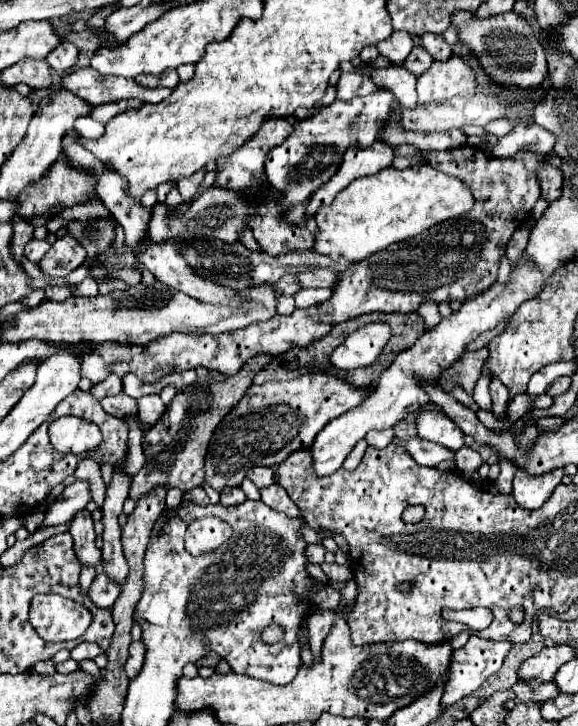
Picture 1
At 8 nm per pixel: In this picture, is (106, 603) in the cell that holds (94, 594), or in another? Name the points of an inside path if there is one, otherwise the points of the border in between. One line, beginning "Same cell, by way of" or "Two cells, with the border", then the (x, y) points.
Same cell, by way of (100, 599)

